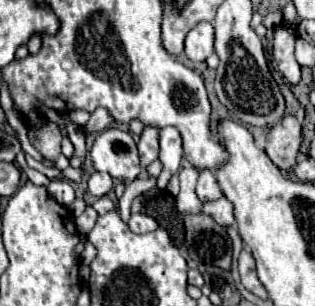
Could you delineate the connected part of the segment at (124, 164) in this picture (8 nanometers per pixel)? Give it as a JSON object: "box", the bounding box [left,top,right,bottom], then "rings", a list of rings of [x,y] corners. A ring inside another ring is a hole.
{"box":[90,127,140,181],"rings":[[[108,127],[96,135],[90,157],[96,171],[110,173],[120,181],[134,181],[140,175],[138,149],[126,129]]]}

